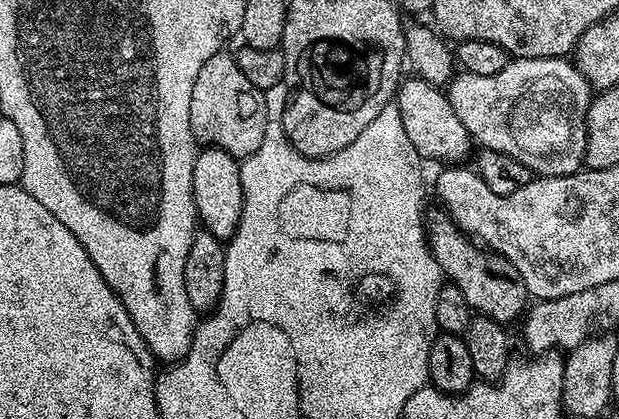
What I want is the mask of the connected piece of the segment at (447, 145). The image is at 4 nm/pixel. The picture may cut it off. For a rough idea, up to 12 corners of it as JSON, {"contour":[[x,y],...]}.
{"contour":[[420,77],[398,86],[395,102],[422,155],[461,161],[467,125],[448,94]]}

